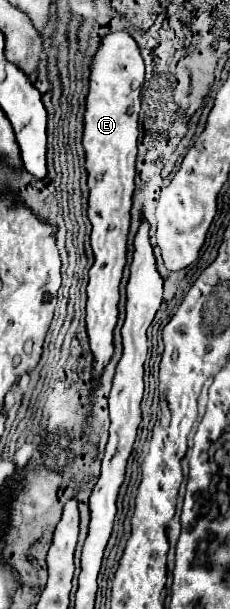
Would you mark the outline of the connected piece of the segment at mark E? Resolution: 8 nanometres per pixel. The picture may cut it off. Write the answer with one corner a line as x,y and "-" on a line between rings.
109,33
101,39
101,47
95,53
91,65
91,89
87,95
87,111
85,111
85,167
89,173
89,219
93,225
91,231
91,247
95,253
95,263
89,269
89,285
87,285
87,335
91,343
91,351
95,355
95,375
101,375
103,367
109,363
113,355
113,329
117,325
119,315
119,285
123,279
123,269
127,263
127,235
131,227
131,205
135,191
135,161
137,161
137,137
139,123
137,115
141,111
141,87
145,83
145,63
135,39
125,33

